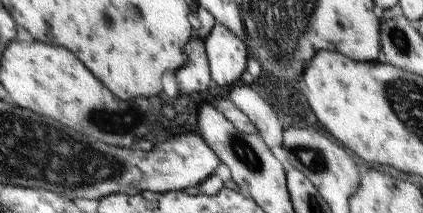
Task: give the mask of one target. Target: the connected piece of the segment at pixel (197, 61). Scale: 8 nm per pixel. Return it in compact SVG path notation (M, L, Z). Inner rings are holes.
M195 34L189 43L189 49L191 50L189 61L179 71L176 71L181 95L205 91L213 83L204 39L198 38L198 35Z

